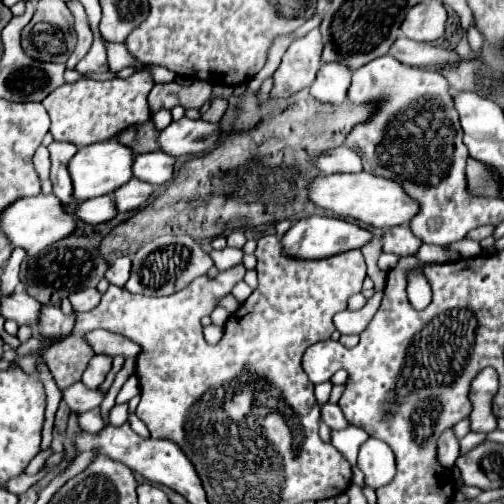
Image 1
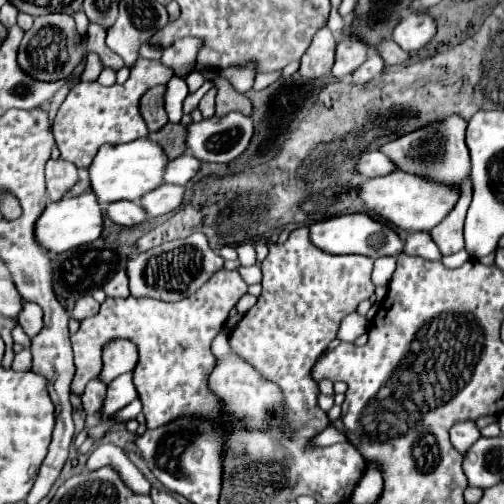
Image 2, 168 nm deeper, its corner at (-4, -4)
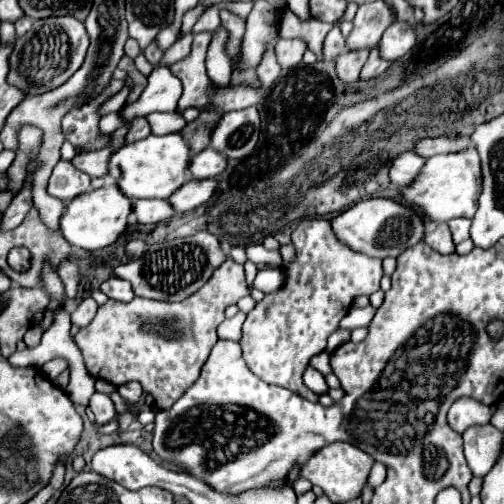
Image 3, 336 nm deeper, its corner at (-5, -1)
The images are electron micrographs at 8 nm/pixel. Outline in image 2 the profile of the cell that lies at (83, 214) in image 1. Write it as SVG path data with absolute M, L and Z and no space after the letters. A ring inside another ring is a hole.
M119 200L109 204L107 216L121 226L137 226L147 220L147 212L139 206L139 202L131 202L131 200Z

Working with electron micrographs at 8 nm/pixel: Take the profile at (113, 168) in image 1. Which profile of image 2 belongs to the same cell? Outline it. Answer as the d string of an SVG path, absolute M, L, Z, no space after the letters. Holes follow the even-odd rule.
M149 138L133 140L131 144L119 146L103 146L99 148L93 164L89 166L91 186L101 204L111 204L117 200L139 200L147 192L159 188L163 184L163 174L169 158L165 156L163 148Z

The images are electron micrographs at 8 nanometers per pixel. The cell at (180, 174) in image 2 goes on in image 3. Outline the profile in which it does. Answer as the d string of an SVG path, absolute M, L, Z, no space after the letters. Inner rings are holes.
M204 149L192 157L188 165L188 177L190 179L212 179L220 175L224 167L226 167L226 159L218 151Z

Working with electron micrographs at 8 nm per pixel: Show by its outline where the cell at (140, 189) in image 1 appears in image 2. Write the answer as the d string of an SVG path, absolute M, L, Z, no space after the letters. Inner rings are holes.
M163 184L155 192L143 196L141 204L143 208L147 208L149 216L163 216L177 210L183 204L183 198L185 198L185 186Z

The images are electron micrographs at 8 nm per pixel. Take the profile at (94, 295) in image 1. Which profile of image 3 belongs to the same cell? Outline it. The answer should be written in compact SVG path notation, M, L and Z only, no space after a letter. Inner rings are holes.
M92 297L82 299L78 303L78 307L72 311L72 323L78 325L78 327L86 327L94 319L96 309L98 309L98 305L96 305L96 301Z

